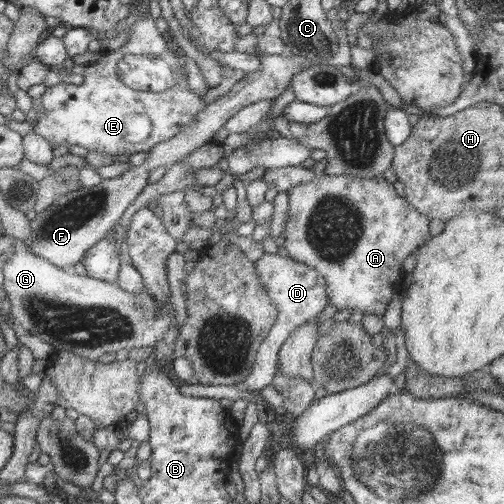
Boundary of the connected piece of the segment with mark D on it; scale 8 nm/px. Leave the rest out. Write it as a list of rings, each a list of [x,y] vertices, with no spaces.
[[[264,253],[258,259],[257,275],[261,283],[265,286],[266,292],[273,300],[273,304],[280,310],[277,323],[274,324],[268,338],[261,345],[261,351],[257,352],[257,360],[253,366],[253,371],[246,380],[242,380],[238,385],[242,390],[258,393],[272,383],[276,366],[278,365],[279,351],[290,334],[306,322],[316,319],[323,312],[328,304],[329,294],[326,286],[326,279],[317,269],[310,268],[309,265],[302,264],[290,257],[282,257],[278,253]]]

